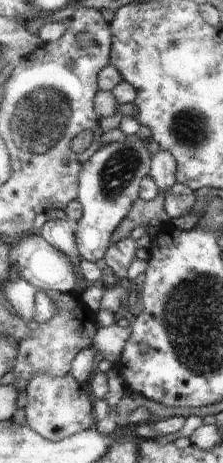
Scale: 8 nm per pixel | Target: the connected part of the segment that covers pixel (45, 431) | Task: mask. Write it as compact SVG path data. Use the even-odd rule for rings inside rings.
M38 373L28 384L27 398L27 423L50 441L64 441L97 427L97 403L91 379L81 382L72 375L52 377L48 373Z

